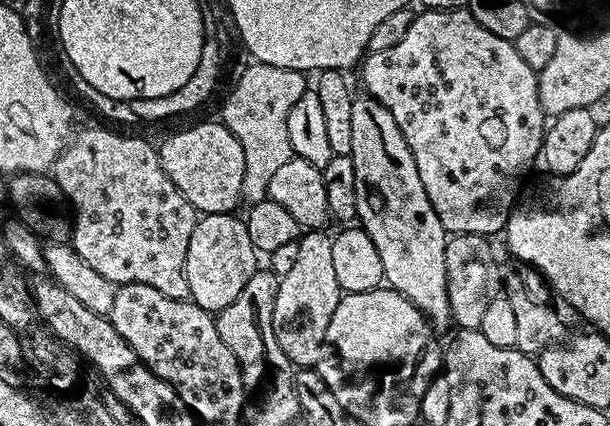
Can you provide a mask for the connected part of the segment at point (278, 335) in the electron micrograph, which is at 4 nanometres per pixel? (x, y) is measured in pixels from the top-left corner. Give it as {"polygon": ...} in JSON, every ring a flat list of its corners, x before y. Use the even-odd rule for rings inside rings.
{"polygon":[[309,229,298,238,299,257,295,266,280,276,277,285,273,310,275,341,279,341,279,349,283,349,289,360,301,369,316,368,325,345,327,325,331,325,331,313,335,313,343,294,331,258,333,235,327,232]]}

